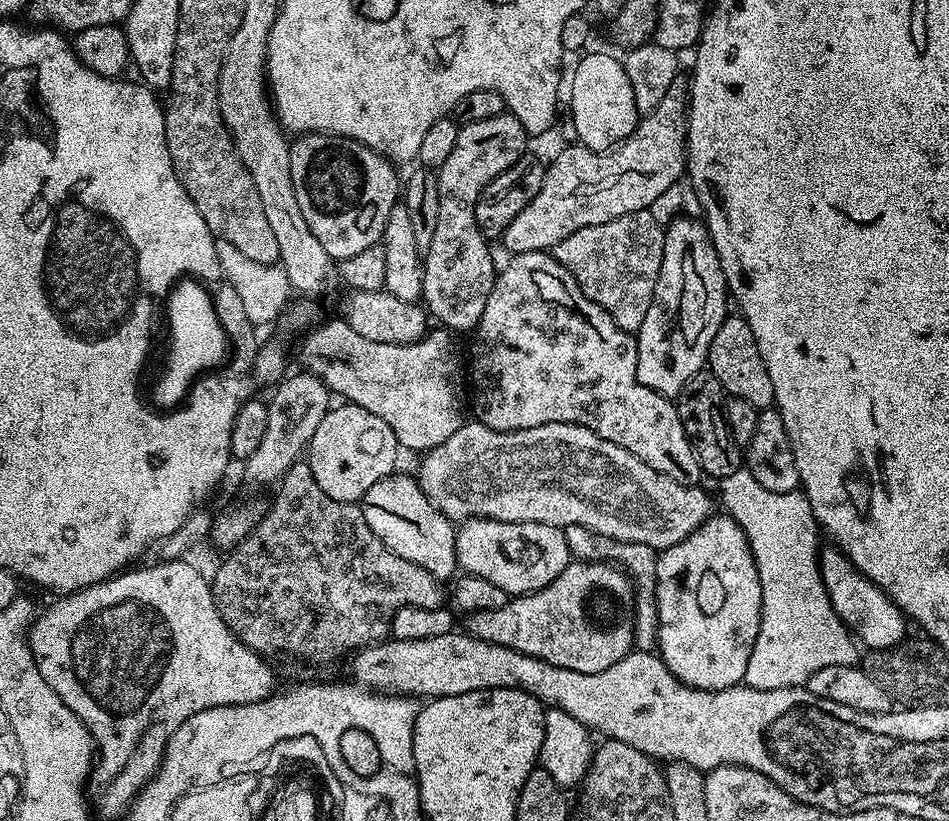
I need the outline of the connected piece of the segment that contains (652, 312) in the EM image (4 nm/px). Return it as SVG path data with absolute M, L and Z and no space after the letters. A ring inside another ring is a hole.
M688 216L674 221L672 225L669 223L664 230L664 253L662 266L658 270L658 282L654 286L654 298L650 302L650 310L646 310L646 318L642 318L642 326L636 336L638 382L642 382L642 386L650 386L650 390L663 396L679 396L682 386L686 386L686 382L690 382L690 378L694 378L694 374L705 367L710 342L714 342L714 334L718 334L718 326L722 326L729 312L728 283L722 274L712 239L708 237L708 229L699 219L691 220Z

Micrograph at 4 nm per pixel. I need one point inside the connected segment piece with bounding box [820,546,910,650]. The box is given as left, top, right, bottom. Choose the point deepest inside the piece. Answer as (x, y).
(877, 622)

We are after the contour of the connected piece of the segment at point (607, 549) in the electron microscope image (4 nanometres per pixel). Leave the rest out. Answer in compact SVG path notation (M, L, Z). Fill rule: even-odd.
M566 526L563 530L569 557L593 562L615 562L626 569L634 585L634 619L632 621L634 644L641 652L652 652L657 647L656 635L660 629L656 613L657 549L646 546L642 542L622 542L614 538L606 538L606 534L598 534L594 530L588 530L586 526Z

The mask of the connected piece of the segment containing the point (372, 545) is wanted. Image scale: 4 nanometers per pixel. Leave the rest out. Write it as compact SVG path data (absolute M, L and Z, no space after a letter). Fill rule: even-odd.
M297 459L296 463L290 466L290 470L286 470L276 490L272 505L261 515L256 529L237 548L231 549L225 555L228 557L221 562L220 569L210 576L212 597L222 622L247 648L254 650L261 658L268 661L269 665L277 669L280 667L288 676L304 676L307 672L316 672L323 664L334 663L339 656L347 657L359 649L381 643L389 635L394 614L398 614L398 610L402 610L408 604L419 608L439 608L445 603L446 592L445 589L444 592L440 589L443 588L441 581L437 580L434 574L430 574L430 570L422 570L422 566L414 562L406 562L406 558L398 558L394 550L386 547L378 538L378 534L374 534L374 530L366 526L364 509L359 503L347 504L330 498L330 494L326 494L326 490L322 490L322 486L314 482L314 470L310 470L307 459Z

